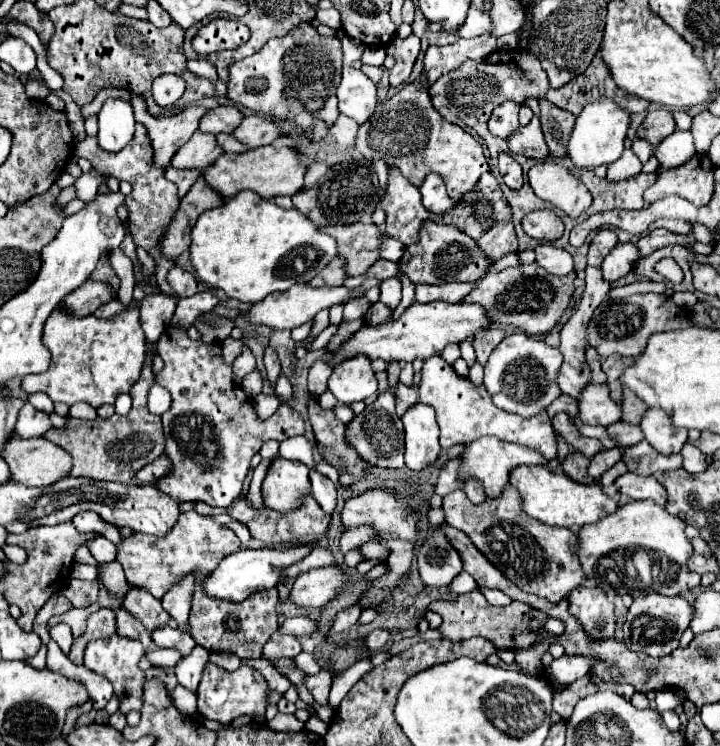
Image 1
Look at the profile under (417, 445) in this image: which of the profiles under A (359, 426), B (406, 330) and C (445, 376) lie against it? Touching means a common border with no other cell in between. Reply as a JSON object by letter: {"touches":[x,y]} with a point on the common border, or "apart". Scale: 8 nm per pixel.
{"A":{"touches":[404,439]},"B":"apart","C":{"touches":[435,420]}}

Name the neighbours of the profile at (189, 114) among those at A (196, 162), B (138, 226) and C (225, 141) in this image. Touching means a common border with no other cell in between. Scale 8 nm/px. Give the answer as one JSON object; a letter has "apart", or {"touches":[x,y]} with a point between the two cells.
{"A":{"touches":[181,146]},"B":{"touches":[150,145]},"C":"apart"}

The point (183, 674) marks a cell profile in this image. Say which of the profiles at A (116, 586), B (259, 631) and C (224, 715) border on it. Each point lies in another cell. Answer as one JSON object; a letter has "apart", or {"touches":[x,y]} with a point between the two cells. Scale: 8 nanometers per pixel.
{"A":"apart","B":{"touches":[203,647]},"C":{"touches":[201,677]}}

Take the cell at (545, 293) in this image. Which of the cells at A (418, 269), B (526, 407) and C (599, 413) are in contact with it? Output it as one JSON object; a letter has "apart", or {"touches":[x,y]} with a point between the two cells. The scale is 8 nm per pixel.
{"A":{"touches":[481,277]},"B":{"touches":[530,334]},"C":"apart"}

